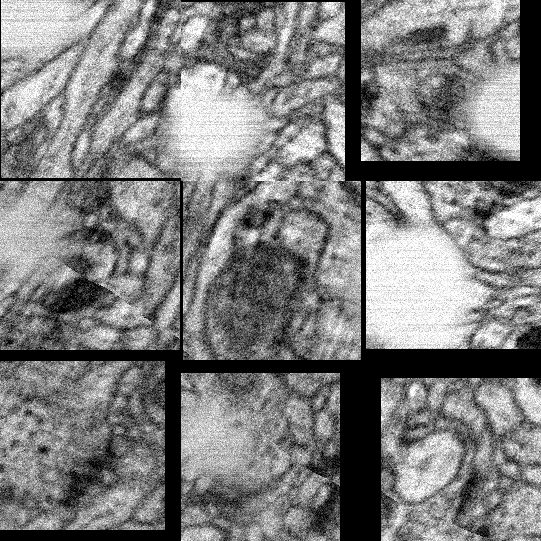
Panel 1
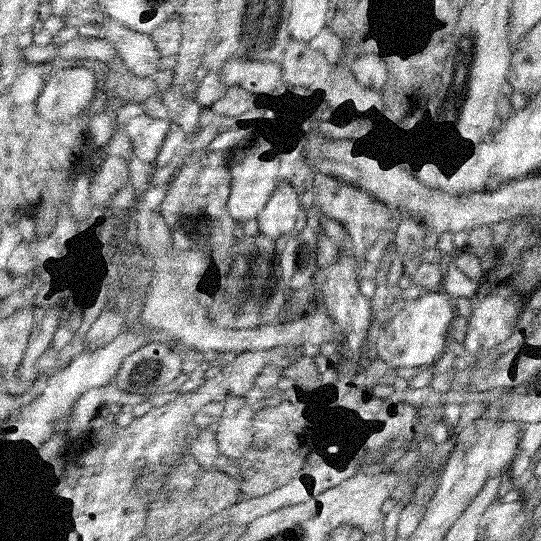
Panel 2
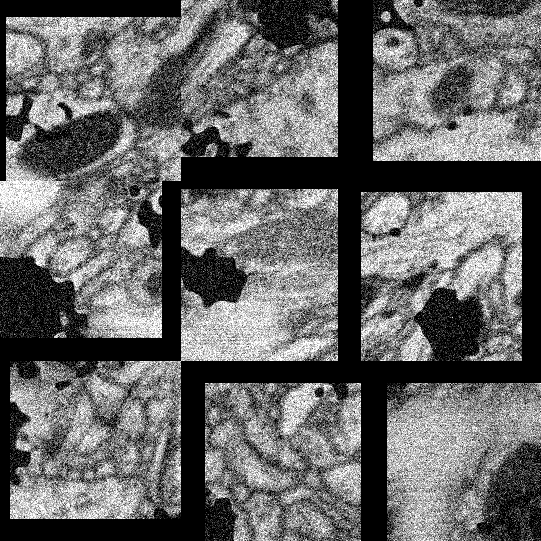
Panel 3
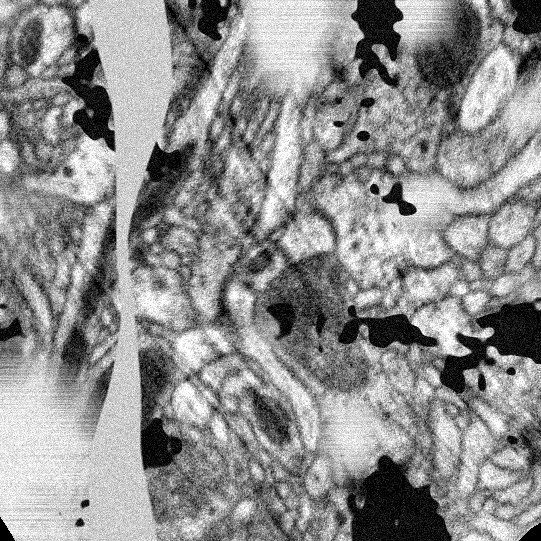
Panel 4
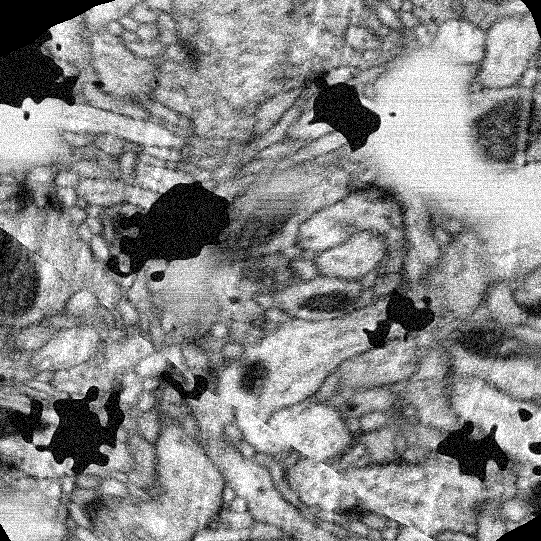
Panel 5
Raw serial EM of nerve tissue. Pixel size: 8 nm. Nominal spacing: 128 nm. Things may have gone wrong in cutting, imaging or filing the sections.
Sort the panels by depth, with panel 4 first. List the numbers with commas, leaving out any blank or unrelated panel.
4, 1, 2, 5, 3

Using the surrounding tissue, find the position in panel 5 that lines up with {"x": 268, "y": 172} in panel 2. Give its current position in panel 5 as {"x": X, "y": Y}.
{"x": 369, "y": 230}

